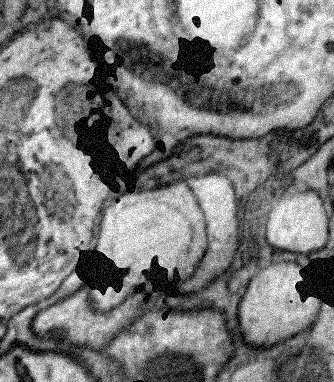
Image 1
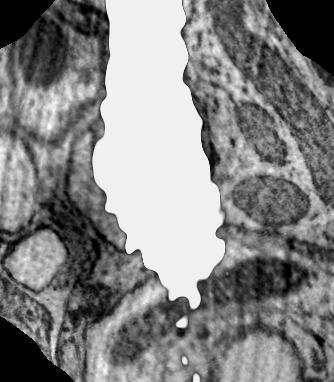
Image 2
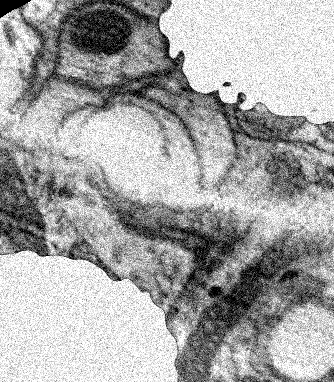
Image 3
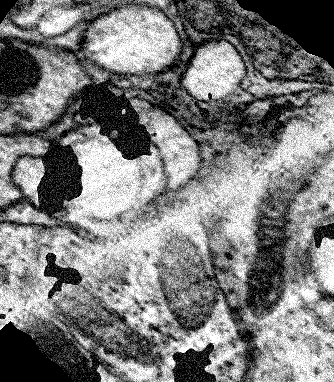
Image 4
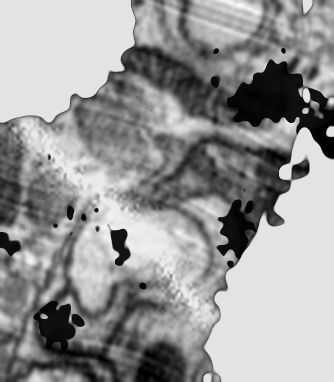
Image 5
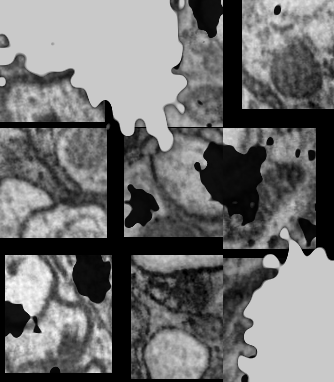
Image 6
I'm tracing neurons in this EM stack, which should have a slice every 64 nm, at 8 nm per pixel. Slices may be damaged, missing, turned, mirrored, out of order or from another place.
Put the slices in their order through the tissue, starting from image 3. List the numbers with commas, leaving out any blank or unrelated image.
3, 2, 1, 4, 5, 6

